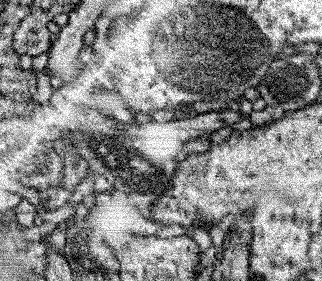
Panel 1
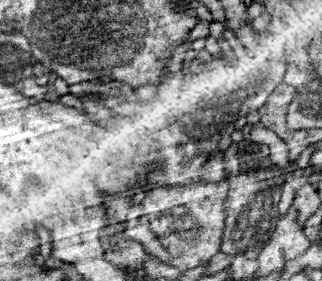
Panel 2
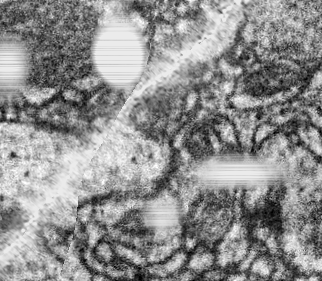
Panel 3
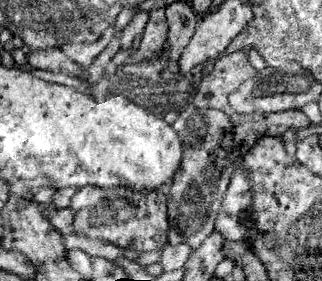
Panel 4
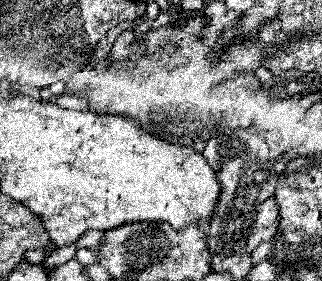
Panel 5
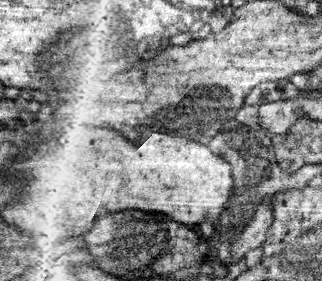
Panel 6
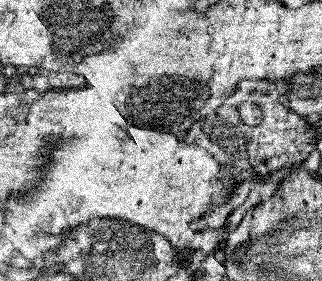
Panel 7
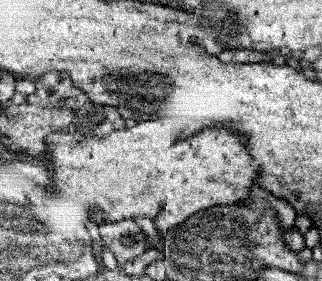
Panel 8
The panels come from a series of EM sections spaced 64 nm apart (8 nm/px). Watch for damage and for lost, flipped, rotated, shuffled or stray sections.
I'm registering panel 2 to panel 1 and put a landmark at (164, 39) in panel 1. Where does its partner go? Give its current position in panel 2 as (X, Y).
(133, 15)

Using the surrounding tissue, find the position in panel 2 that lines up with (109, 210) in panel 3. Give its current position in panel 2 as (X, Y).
(150, 210)

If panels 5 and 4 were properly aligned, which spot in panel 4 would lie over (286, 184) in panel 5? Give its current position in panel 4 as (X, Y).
(252, 166)

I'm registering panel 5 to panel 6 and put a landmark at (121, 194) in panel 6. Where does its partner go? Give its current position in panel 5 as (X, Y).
(118, 204)

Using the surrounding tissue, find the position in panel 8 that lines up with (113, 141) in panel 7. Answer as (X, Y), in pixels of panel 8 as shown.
(205, 138)

